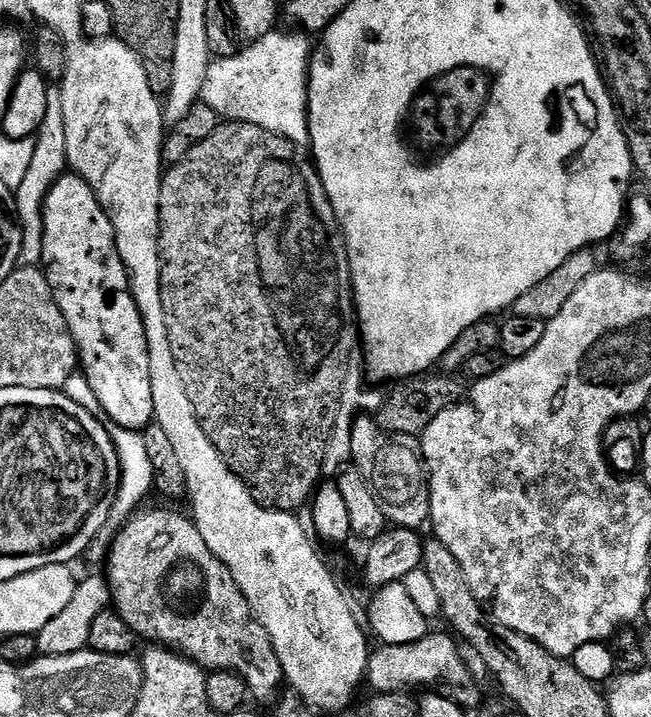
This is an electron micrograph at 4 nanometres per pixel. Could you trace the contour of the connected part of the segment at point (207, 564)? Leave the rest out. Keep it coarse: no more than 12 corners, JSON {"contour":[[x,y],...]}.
{"contour":[[139,511],[106,561],[141,641],[286,677],[230,570],[187,515]]}

